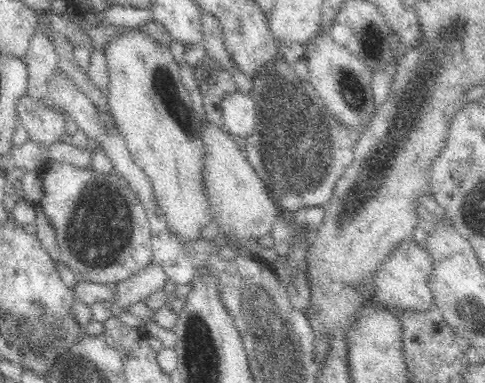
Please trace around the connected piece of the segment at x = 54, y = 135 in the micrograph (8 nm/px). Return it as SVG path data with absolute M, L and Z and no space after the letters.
M25 91L16 102L16 124L27 131L29 142L51 148L64 142L66 115L56 107L45 107Z

